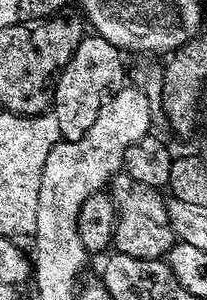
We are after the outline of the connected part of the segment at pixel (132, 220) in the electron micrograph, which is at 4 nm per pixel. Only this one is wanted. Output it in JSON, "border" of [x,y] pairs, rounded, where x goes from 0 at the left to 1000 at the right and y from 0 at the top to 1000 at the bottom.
{"border":[[[585,570],[531,607],[531,653],[560,683],[560,767],[541,787],[541,817],[556,840],[604,843],[647,863],[744,863],[768,870],[807,860],[836,817],[855,813],[855,797],[850,773],[821,757],[812,670],[797,647],[744,623],[705,623],[705,610],[667,610],[667,597],[628,597],[618,577]]]}

